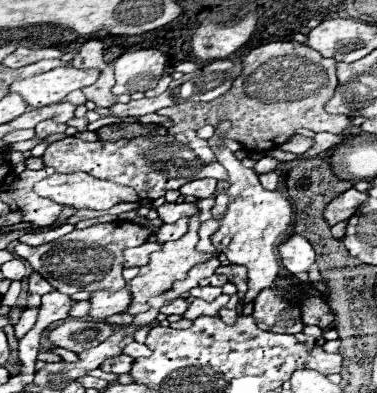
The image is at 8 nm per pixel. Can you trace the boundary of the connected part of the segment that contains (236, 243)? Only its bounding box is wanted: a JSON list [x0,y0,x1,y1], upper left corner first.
[208,122,292,302]

